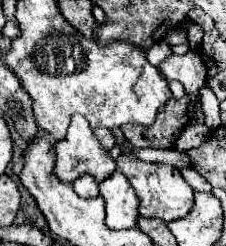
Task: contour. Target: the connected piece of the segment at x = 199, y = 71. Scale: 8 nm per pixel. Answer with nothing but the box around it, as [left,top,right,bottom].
[160,51,206,123]

